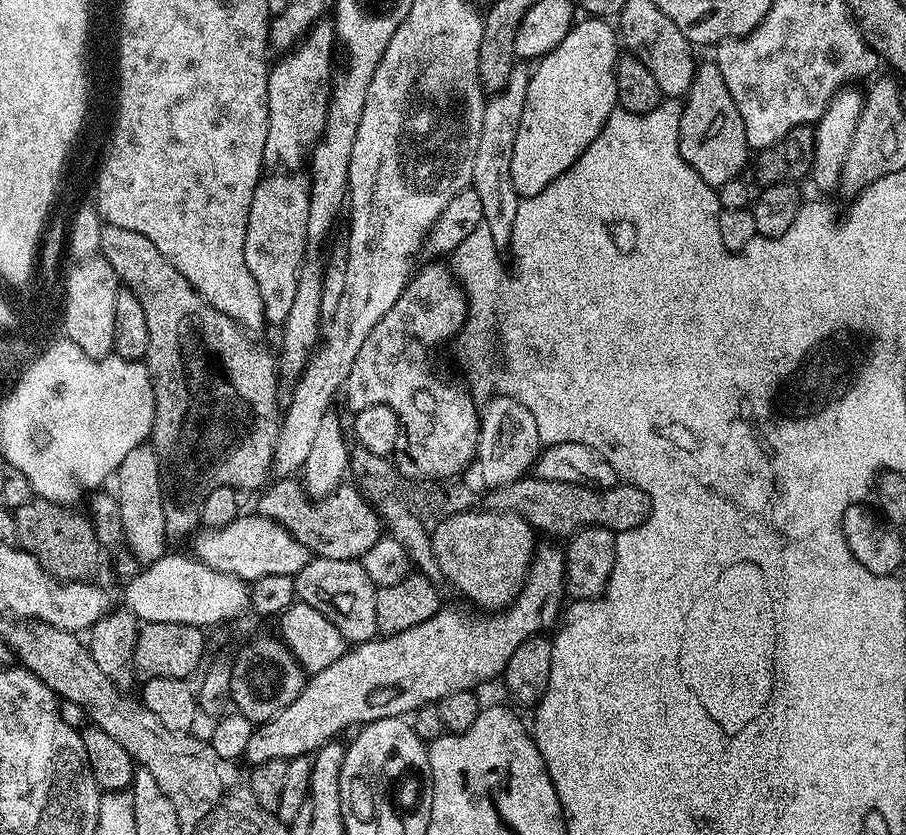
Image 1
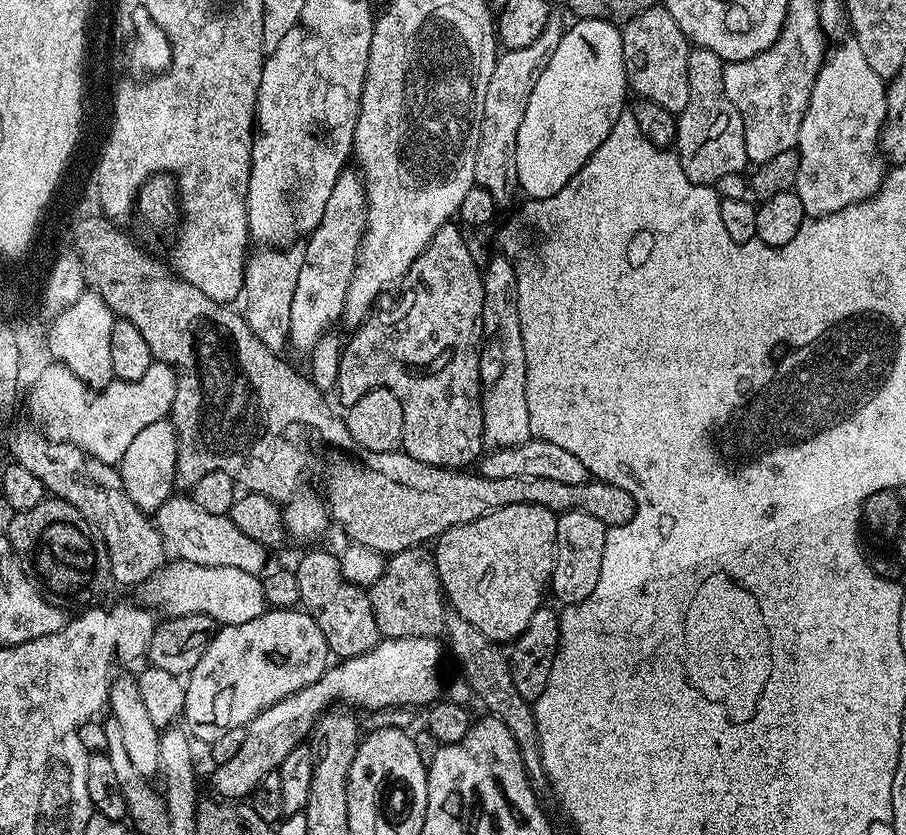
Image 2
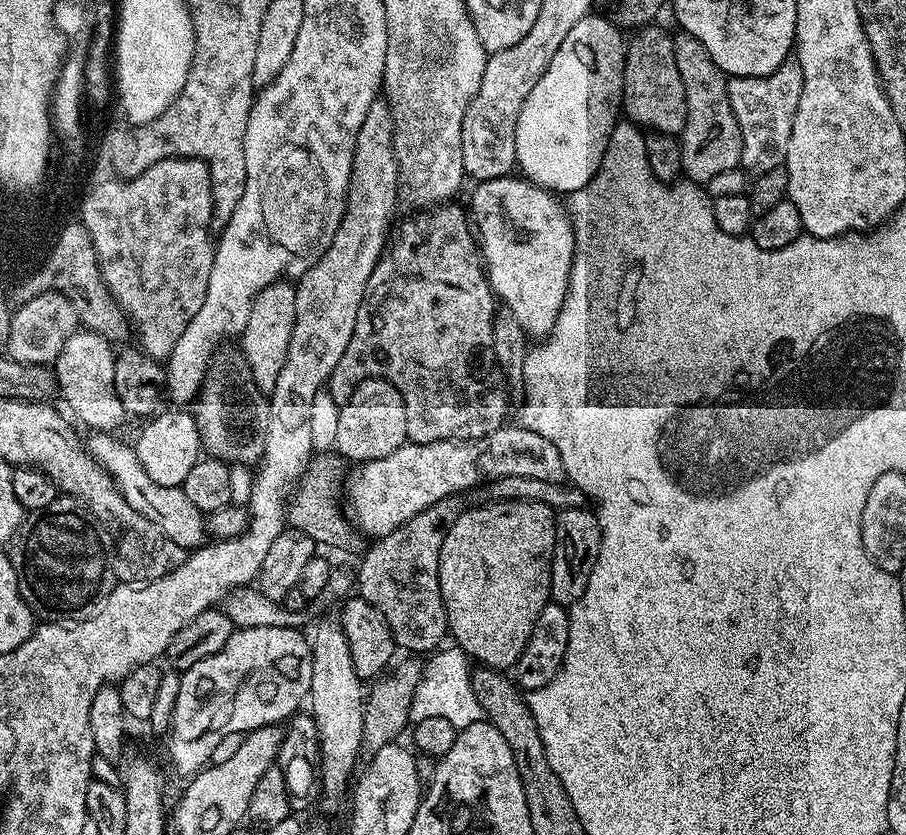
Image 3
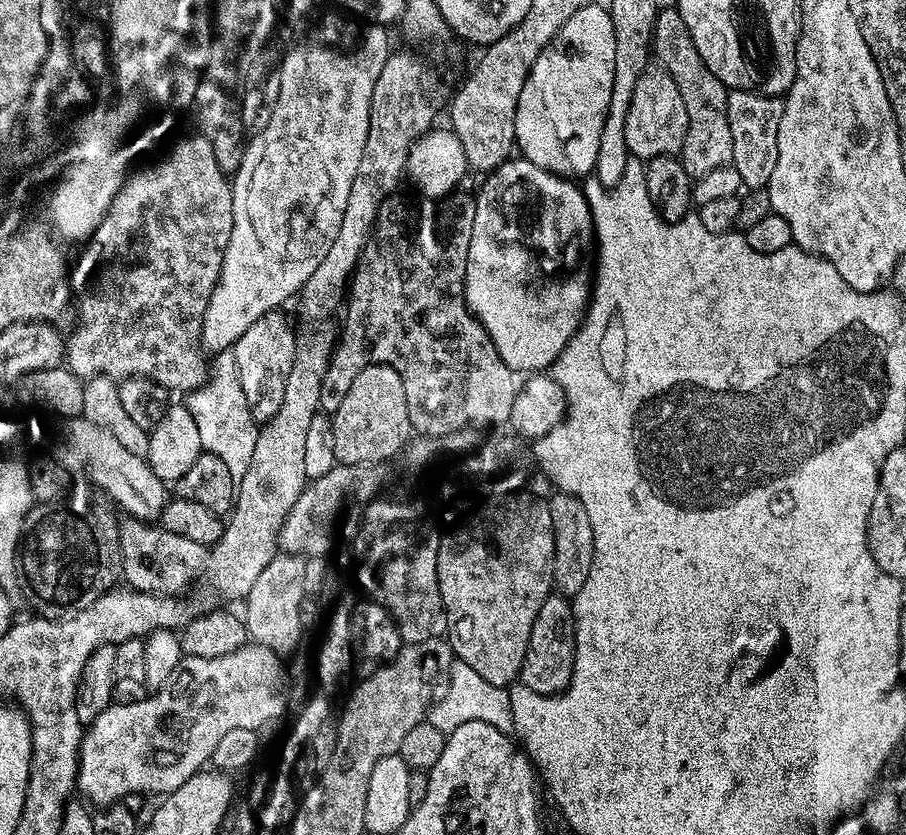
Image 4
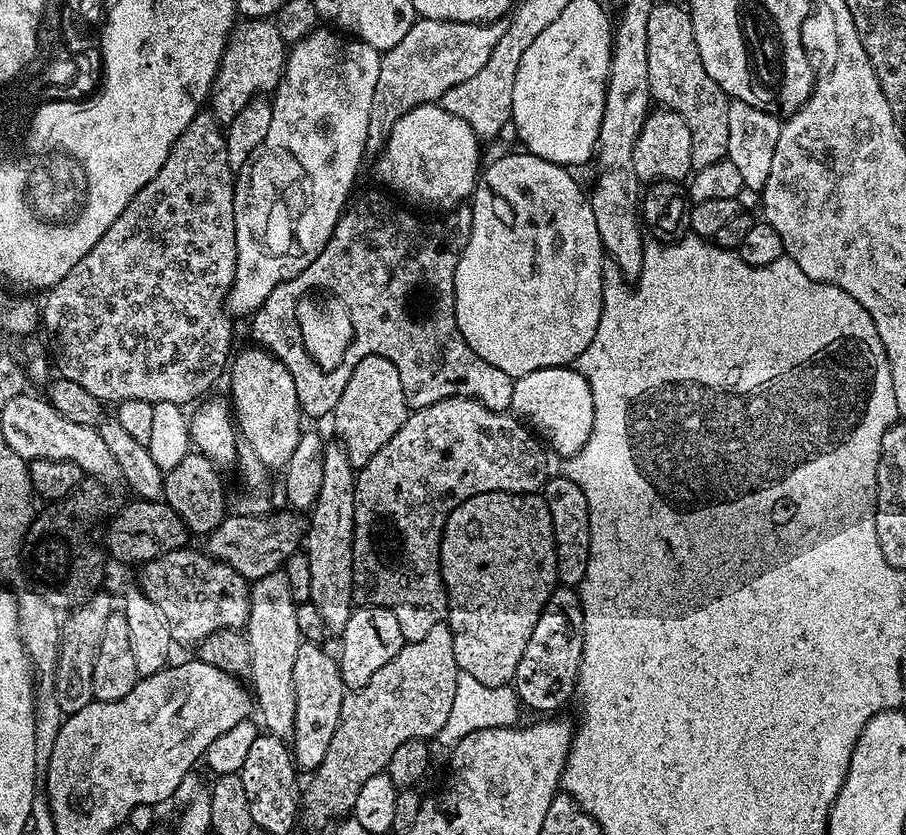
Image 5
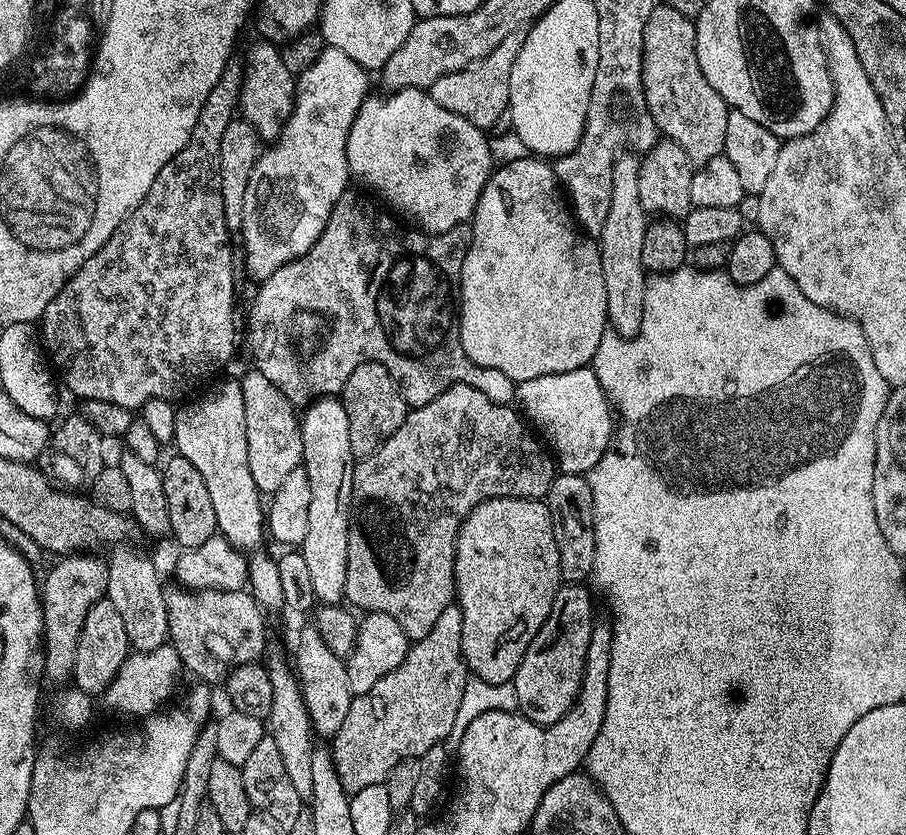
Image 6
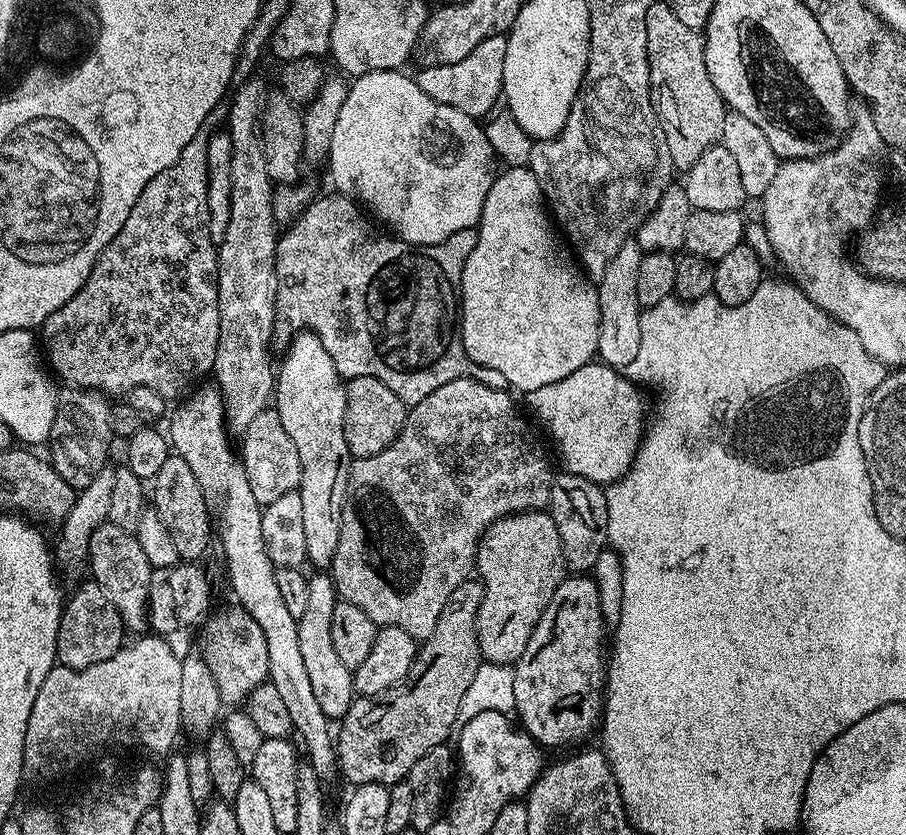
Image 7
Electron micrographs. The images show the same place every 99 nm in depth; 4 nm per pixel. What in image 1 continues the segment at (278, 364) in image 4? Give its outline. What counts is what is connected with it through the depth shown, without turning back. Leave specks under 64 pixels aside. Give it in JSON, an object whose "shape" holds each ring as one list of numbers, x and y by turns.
{"shape":[[280,172,277,176,265,175,260,185,254,190,254,198,250,206,250,218,246,222,246,266,250,266,250,274,254,274,254,282,258,282,258,294,262,294,264,319,269,325,284,325,290,306,297,293,300,268,305,262,308,251,306,238,306,218,310,215,309,181,300,176,287,176]]}

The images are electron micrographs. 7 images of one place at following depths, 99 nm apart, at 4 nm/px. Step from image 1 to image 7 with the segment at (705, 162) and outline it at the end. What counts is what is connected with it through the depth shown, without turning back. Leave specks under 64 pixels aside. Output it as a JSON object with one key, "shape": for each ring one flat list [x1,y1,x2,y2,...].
{"shape":[[654,2,650,10,646,10,646,50,650,66,650,86,652,87,652,105,656,111,658,122,662,126,662,134,666,134,666,147,670,149,673,169,686,170,706,154,706,150,720,140,726,105,718,94,714,82,710,82,710,74,706,70,706,54,704,53,704,37,697,29,684,25,674,10,662,2]]}

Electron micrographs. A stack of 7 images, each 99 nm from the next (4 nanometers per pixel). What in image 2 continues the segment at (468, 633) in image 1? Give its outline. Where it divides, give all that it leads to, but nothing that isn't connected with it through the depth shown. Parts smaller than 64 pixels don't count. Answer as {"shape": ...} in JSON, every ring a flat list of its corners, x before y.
{"shape":[[436,638,381,639,366,654,333,663,318,682,274,702,274,706,259,712,244,728,238,754,213,767,212,788,216,791,213,793,233,802,251,797,262,778,277,771,282,758,309,739,316,721,333,707,332,700,341,700,344,703,341,705,353,709,364,708,369,713,385,708,411,709,412,704,431,705,440,692,439,643]]}

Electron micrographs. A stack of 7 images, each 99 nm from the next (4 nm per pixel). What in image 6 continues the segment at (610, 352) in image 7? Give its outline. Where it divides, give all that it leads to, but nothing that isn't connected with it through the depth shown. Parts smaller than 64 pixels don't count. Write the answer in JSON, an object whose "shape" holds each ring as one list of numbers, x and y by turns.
{"shape":[[621,154,614,162,610,178,610,210,598,234,598,247,602,258,602,279,606,282,606,310,608,323,615,335,631,338,640,333,644,317,644,300,648,296,648,280,642,262,642,238,650,223,638,194,638,174,641,157]]}

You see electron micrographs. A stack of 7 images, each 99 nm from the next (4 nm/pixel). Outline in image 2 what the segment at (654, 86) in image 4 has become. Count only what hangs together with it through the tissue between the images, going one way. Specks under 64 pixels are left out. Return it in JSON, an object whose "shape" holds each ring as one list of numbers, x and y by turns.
{"shape":[[653,6,623,25,620,37,629,89,639,99,654,102,667,112,678,114,686,110,686,101,690,99,690,82,686,78,690,41,678,22,670,18,663,6]]}

